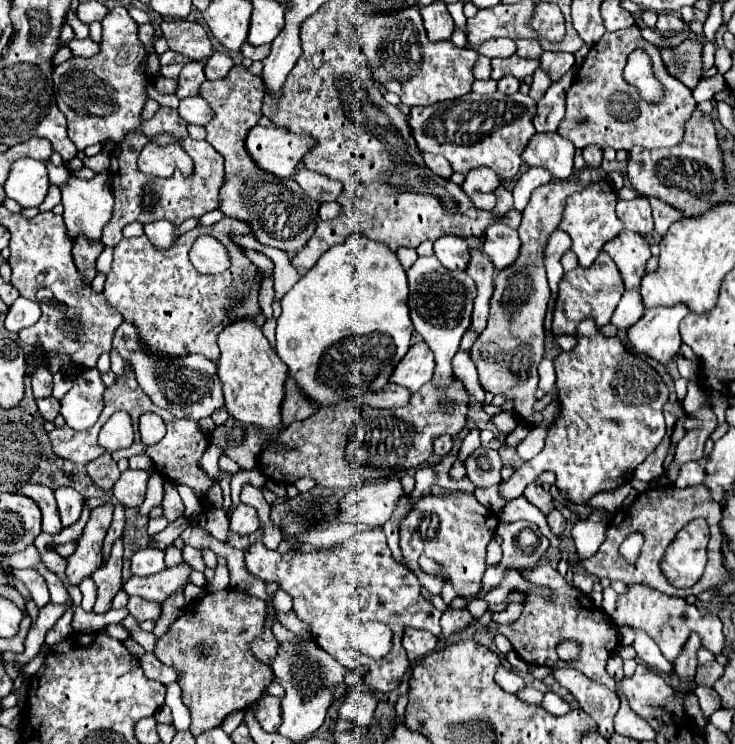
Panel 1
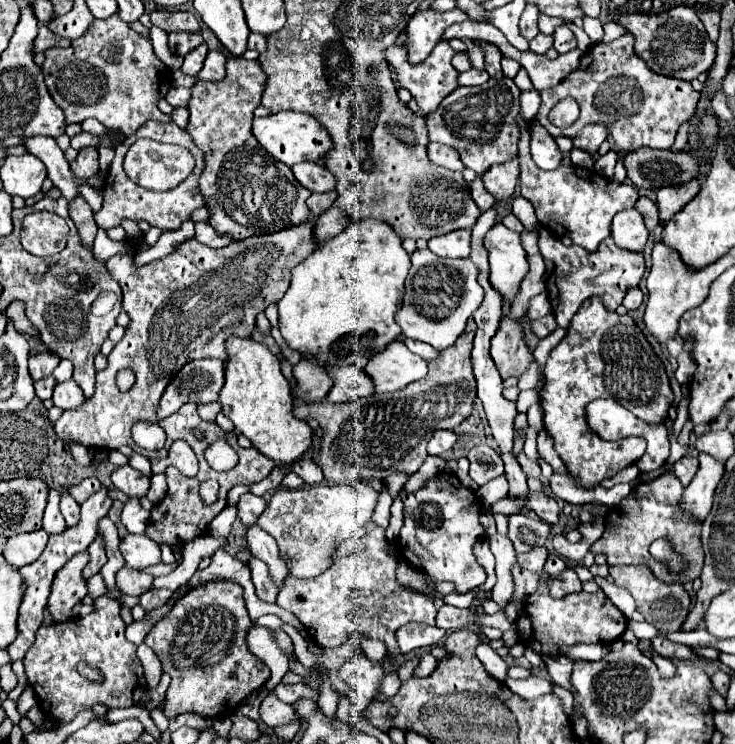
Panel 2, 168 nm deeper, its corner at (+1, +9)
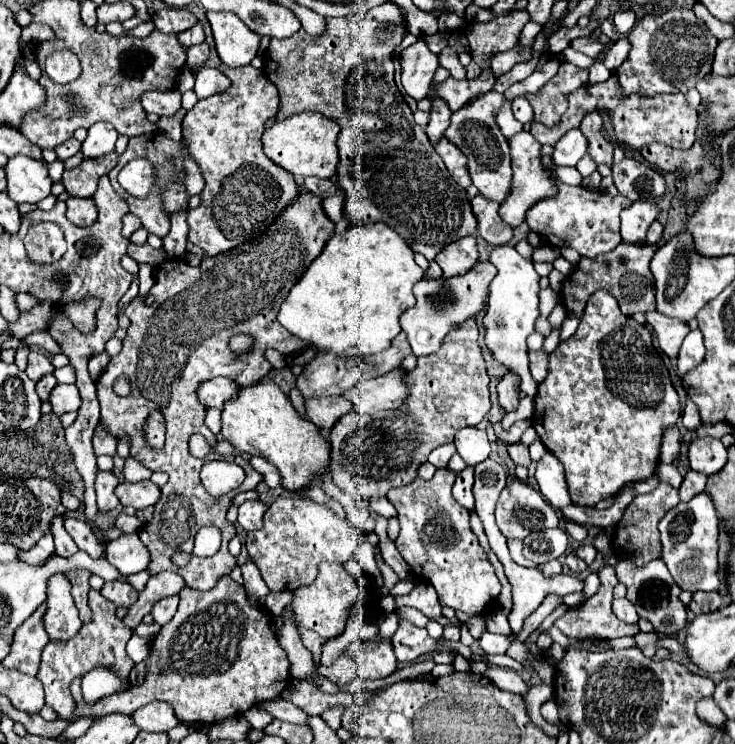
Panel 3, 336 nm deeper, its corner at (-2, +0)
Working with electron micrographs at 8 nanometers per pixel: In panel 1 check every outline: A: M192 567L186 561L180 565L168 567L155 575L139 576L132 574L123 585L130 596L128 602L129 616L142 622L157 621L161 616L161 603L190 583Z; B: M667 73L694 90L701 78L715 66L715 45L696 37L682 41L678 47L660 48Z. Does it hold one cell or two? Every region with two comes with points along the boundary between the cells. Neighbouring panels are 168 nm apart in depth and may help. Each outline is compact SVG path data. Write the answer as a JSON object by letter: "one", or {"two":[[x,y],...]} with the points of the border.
{"A":{"two":[[130,596],[140,596],[160,604]]},"B":{"two":[[703,42],[700,53],[700,72],[703,75]]}}

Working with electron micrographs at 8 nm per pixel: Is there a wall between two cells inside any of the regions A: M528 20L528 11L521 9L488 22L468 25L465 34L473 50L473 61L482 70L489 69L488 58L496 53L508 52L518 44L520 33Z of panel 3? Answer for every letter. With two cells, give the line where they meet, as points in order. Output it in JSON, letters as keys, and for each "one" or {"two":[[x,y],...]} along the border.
{"A":"one"}

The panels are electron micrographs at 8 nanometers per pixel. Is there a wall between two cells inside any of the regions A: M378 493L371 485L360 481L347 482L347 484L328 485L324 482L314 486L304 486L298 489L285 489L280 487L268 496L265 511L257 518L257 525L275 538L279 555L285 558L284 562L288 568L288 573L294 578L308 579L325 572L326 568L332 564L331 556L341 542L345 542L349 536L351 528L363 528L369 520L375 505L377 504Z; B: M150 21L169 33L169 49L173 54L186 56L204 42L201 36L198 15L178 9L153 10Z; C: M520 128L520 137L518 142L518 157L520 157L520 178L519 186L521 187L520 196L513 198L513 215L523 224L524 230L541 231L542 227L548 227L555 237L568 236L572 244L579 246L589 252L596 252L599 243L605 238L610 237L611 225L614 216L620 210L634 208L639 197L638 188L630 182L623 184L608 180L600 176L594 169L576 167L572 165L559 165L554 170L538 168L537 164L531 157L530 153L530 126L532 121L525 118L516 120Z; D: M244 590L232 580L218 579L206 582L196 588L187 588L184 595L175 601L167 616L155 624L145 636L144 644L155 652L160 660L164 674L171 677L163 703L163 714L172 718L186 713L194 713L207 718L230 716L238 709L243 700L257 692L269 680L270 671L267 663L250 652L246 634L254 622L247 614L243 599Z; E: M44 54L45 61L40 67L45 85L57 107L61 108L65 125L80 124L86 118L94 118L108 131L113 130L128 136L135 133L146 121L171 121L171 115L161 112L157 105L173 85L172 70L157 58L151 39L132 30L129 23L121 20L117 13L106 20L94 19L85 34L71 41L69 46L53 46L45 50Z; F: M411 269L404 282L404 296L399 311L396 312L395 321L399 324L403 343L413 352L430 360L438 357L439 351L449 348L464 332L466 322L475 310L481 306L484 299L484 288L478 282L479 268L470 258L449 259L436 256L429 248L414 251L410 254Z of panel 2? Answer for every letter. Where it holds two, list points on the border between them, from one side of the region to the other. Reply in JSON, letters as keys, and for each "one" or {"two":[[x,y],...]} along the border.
{"A":"one","B":{"two":[[199,32],[175,30],[169,33]]},"C":{"two":[[520,195],[532,206],[536,219],[542,226]]},"D":"one","E":"one","F":{"two":[[404,339],[409,337],[423,341],[438,351]]}}

